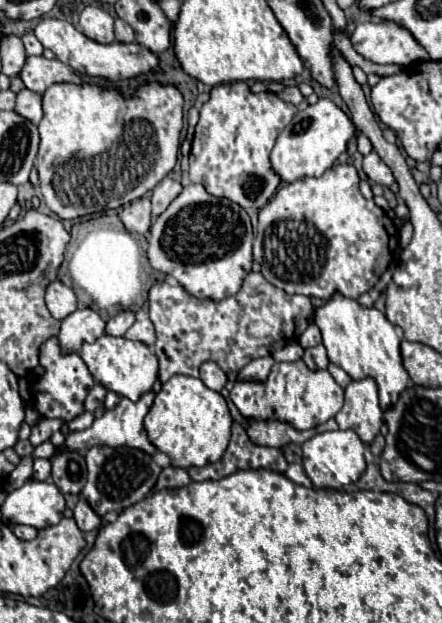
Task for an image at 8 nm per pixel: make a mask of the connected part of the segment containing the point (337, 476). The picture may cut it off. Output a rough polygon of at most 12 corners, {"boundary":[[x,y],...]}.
{"boundary":[[353,430],[303,442],[305,474],[317,488],[343,488],[365,472]]}

